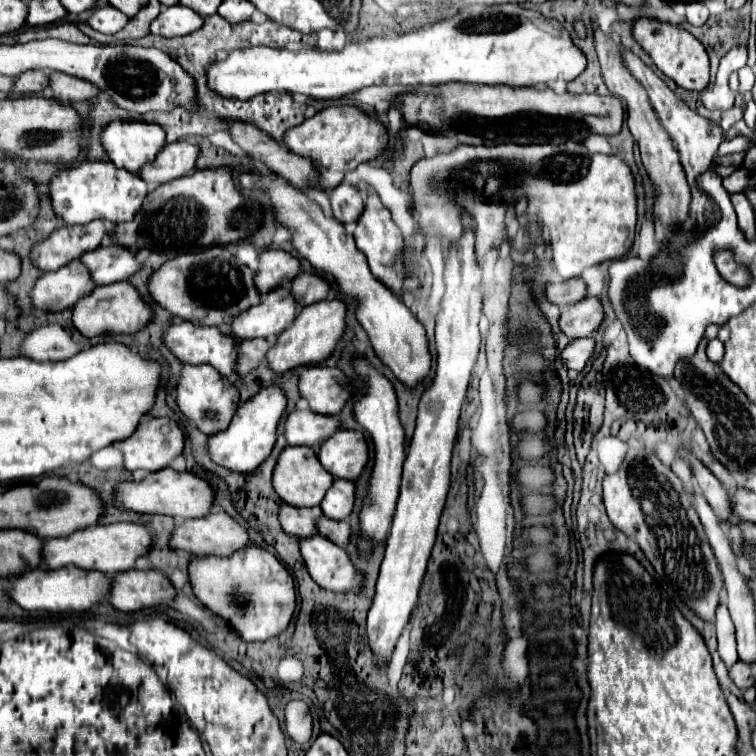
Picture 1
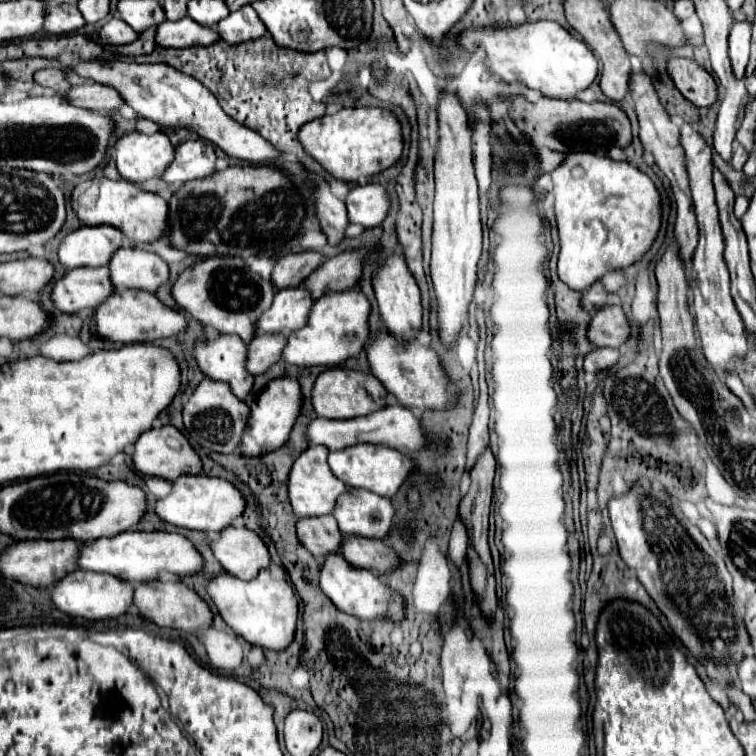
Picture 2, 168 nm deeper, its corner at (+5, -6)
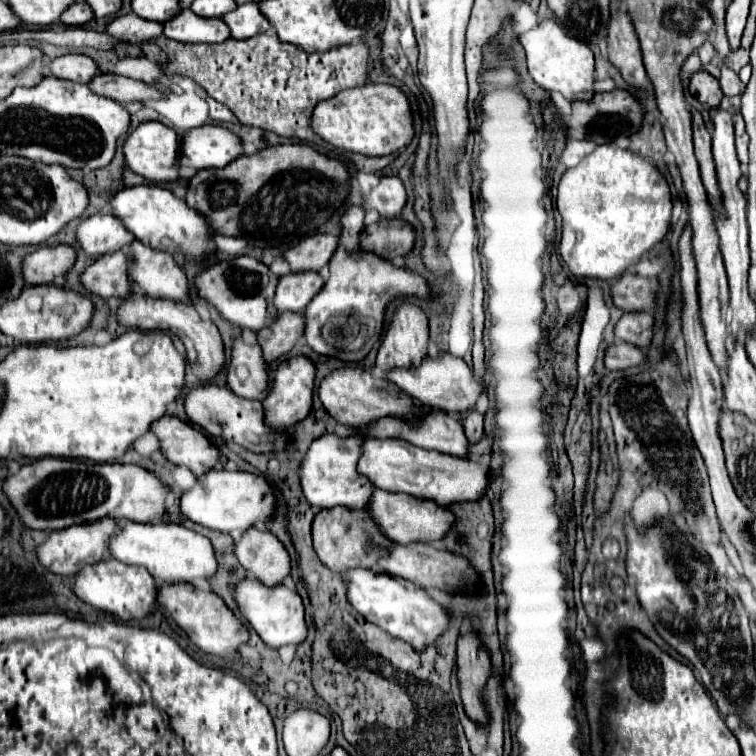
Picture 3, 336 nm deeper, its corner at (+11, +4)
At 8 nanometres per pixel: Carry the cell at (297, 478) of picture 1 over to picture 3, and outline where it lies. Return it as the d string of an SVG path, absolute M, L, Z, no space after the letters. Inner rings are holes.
M357 432L343 436L343 440L337 434L325 434L311 444L311 448L299 468L301 486L303 486L305 498L309 500L311 506L317 506L317 508L345 506L351 510L367 508L367 504L371 502L371 494L375 492L375 486L373 486L373 482L369 482L369 478L365 478L357 470L357 462L363 454L361 438L363 436L361 434L357 436Z

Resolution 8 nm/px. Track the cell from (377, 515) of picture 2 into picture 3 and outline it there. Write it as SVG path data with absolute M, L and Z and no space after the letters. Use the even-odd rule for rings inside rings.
M375 490L369 510L373 520L381 524L385 536L389 536L389 540L397 544L437 542L445 538L445 534L455 524L455 514L449 508L443 508L429 498L415 498L411 494L399 494L399 492L387 492L387 490Z

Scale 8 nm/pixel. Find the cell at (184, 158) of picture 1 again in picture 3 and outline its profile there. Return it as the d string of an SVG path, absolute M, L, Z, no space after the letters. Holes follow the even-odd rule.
M205 124L185 132L181 142L181 166L221 168L243 154L243 142L231 130Z

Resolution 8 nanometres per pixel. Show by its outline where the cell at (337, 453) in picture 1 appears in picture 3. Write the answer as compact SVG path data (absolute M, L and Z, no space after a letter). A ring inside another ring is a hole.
M371 438L363 444L359 472L365 474L377 488L389 492L405 492L415 498L431 498L441 506L459 502L477 502L485 494L489 466L471 458L459 458L413 446L399 438Z

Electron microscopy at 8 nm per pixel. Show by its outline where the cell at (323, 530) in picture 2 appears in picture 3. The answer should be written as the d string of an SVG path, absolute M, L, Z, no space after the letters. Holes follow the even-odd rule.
M325 508L313 520L313 546L321 562L335 574L343 574L349 568L375 568L375 564L389 554L395 544L383 534L383 530L373 522L365 510L349 508Z

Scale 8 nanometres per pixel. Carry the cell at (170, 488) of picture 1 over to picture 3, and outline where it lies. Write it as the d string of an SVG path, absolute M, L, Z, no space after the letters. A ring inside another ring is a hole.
M209 470L203 476L199 476L199 482L187 490L181 498L181 512L211 530L237 534L245 532L255 522L271 522L277 506L277 496L273 492L273 486L263 478L249 472L231 472L231 470Z

